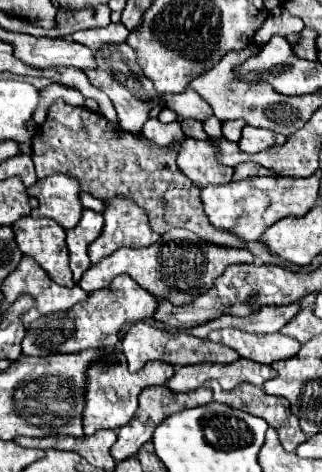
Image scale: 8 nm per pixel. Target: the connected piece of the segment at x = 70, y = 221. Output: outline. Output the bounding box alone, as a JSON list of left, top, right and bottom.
[28,174,82,228]

